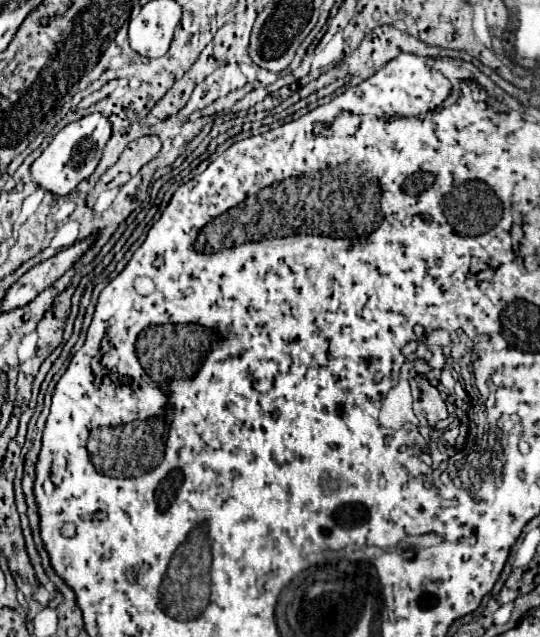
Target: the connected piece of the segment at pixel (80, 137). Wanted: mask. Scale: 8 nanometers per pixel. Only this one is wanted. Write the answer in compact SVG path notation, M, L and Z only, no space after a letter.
M92 113L66 125L62 131L58 131L58 135L50 141L50 145L42 151L42 155L30 165L30 175L34 183L44 191L52 191L54 195L68 195L78 187L80 181L88 179L94 173L110 135L112 127L108 119L100 113Z

